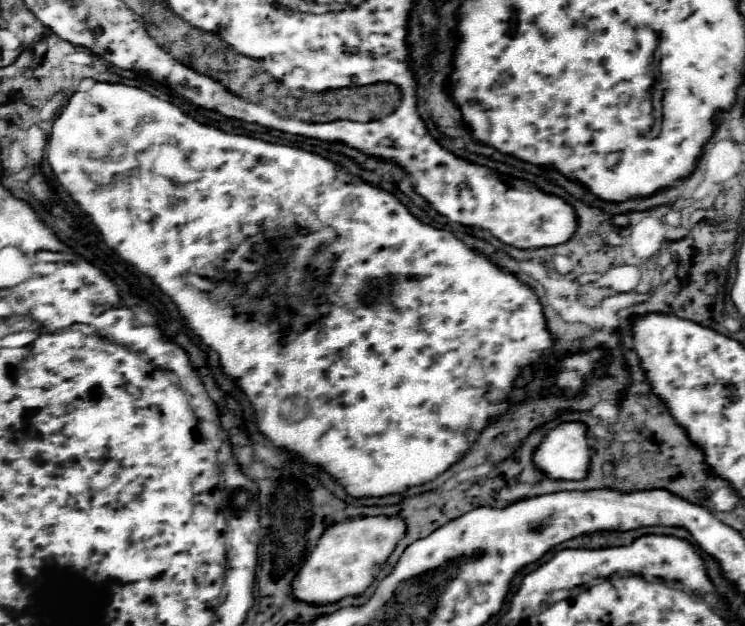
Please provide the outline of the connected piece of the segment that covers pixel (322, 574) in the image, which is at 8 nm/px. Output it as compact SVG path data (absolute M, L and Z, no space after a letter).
M399 515L377 517L349 517L325 527L317 547L307 557L291 583L291 597L307 605L331 605L345 597L365 593L375 581L373 567L387 563L395 545L407 533L407 523Z

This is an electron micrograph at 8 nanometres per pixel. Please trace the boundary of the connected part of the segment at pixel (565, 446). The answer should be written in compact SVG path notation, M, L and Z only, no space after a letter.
M567 421L551 429L533 451L533 467L543 471L543 475L553 481L585 479L591 469L591 447L589 447L589 437L587 437L587 425L583 421Z

